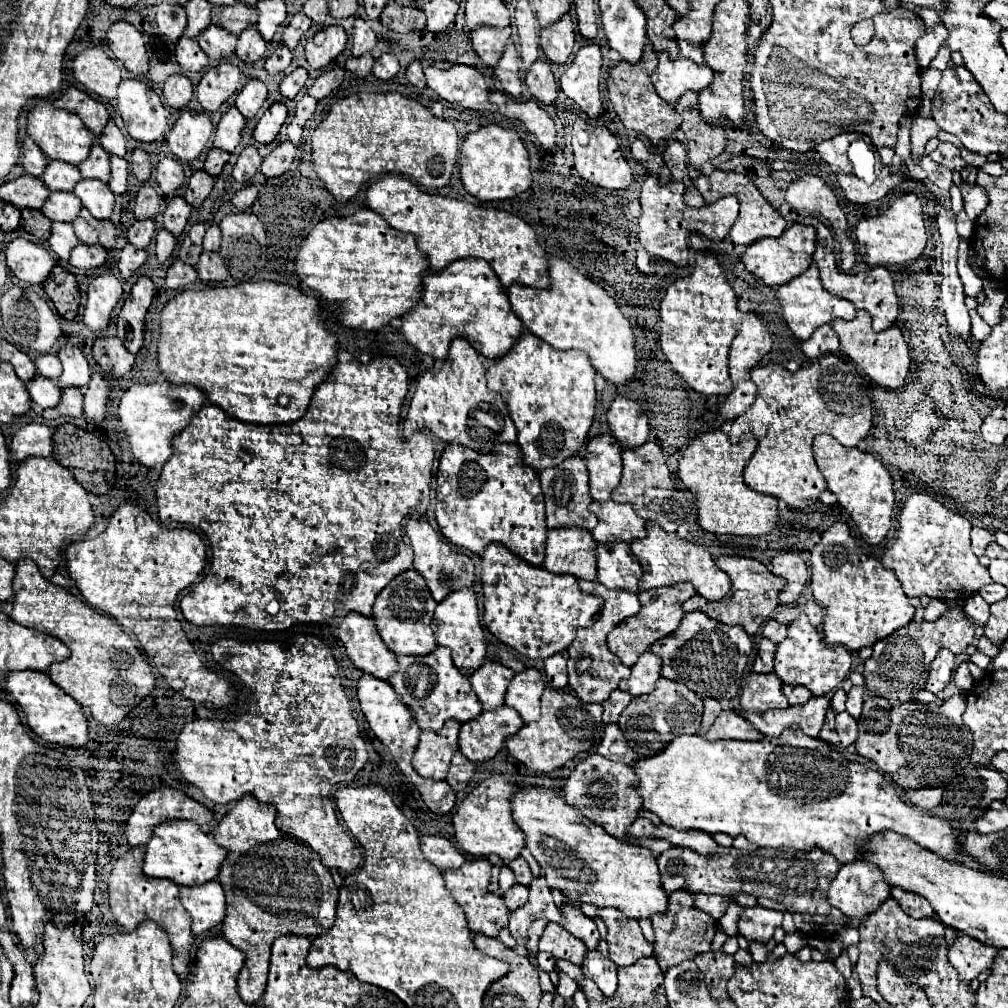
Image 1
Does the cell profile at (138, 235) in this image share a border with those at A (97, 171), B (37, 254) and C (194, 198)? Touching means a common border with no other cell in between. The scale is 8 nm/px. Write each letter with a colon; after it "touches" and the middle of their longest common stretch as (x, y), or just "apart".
A: apart
B: apart
C: apart

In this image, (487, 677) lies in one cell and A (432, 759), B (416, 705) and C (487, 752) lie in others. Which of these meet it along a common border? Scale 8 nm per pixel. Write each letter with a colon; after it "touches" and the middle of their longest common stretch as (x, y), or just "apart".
A: apart
B: touches (475, 693)
C: touches (493, 710)

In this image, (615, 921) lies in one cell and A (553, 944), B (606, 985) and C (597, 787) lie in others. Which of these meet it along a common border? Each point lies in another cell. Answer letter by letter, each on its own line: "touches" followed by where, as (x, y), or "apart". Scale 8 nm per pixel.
A: apart
B: touches (612, 961)
C: apart

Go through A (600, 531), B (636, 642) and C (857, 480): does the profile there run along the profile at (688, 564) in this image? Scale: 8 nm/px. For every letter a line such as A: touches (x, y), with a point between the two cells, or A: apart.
A: touches (642, 537)
B: touches (673, 584)
C: apart

